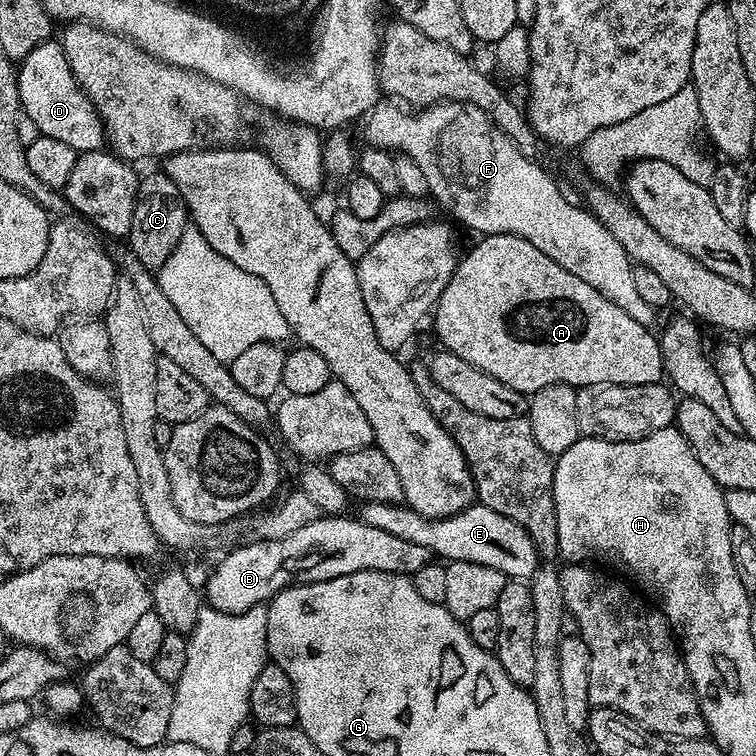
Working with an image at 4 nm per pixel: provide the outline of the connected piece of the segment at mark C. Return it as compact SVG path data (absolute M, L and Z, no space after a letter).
M156 170L148 177L141 179L136 186L136 205L134 206L134 222L126 237L127 247L149 270L158 270L174 254L182 234L190 227L188 209L180 196L178 186L163 170Z

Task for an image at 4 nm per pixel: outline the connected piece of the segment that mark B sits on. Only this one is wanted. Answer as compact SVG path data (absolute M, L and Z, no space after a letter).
M351 515L325 516L319 520L310 522L310 526L302 526L302 530L295 534L286 534L286 538L277 540L253 539L253 544L244 544L233 552L228 552L216 564L216 569L208 576L208 592L206 588L206 600L211 607L219 612L238 614L250 610L259 604L267 605L283 588L289 588L295 584L313 584L314 582L326 582L330 578L338 578L342 574L354 574L355 572L397 572L400 576L411 578L418 569L426 566L433 559L430 550L426 546L417 546L415 542L406 542L386 530L378 530L378 526L366 526L359 518Z

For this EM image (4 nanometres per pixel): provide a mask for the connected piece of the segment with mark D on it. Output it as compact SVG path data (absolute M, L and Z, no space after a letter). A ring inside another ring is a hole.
M55 39L34 46L34 50L30 50L30 54L26 54L26 58L19 61L16 85L23 115L27 122L35 123L40 135L58 138L58 142L66 142L66 146L74 146L77 154L98 152L105 147L104 123L101 122L100 115L96 113L96 108L90 102L90 98L81 90L79 82L70 70L70 62L66 62L64 48Z

